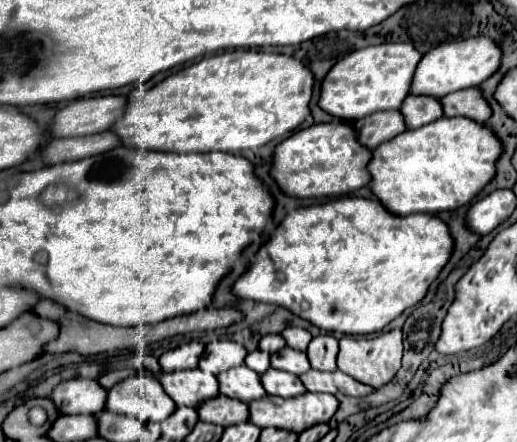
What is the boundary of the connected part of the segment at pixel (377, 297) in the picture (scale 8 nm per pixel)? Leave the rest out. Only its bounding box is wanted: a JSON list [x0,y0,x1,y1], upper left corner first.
[232,198,452,336]

